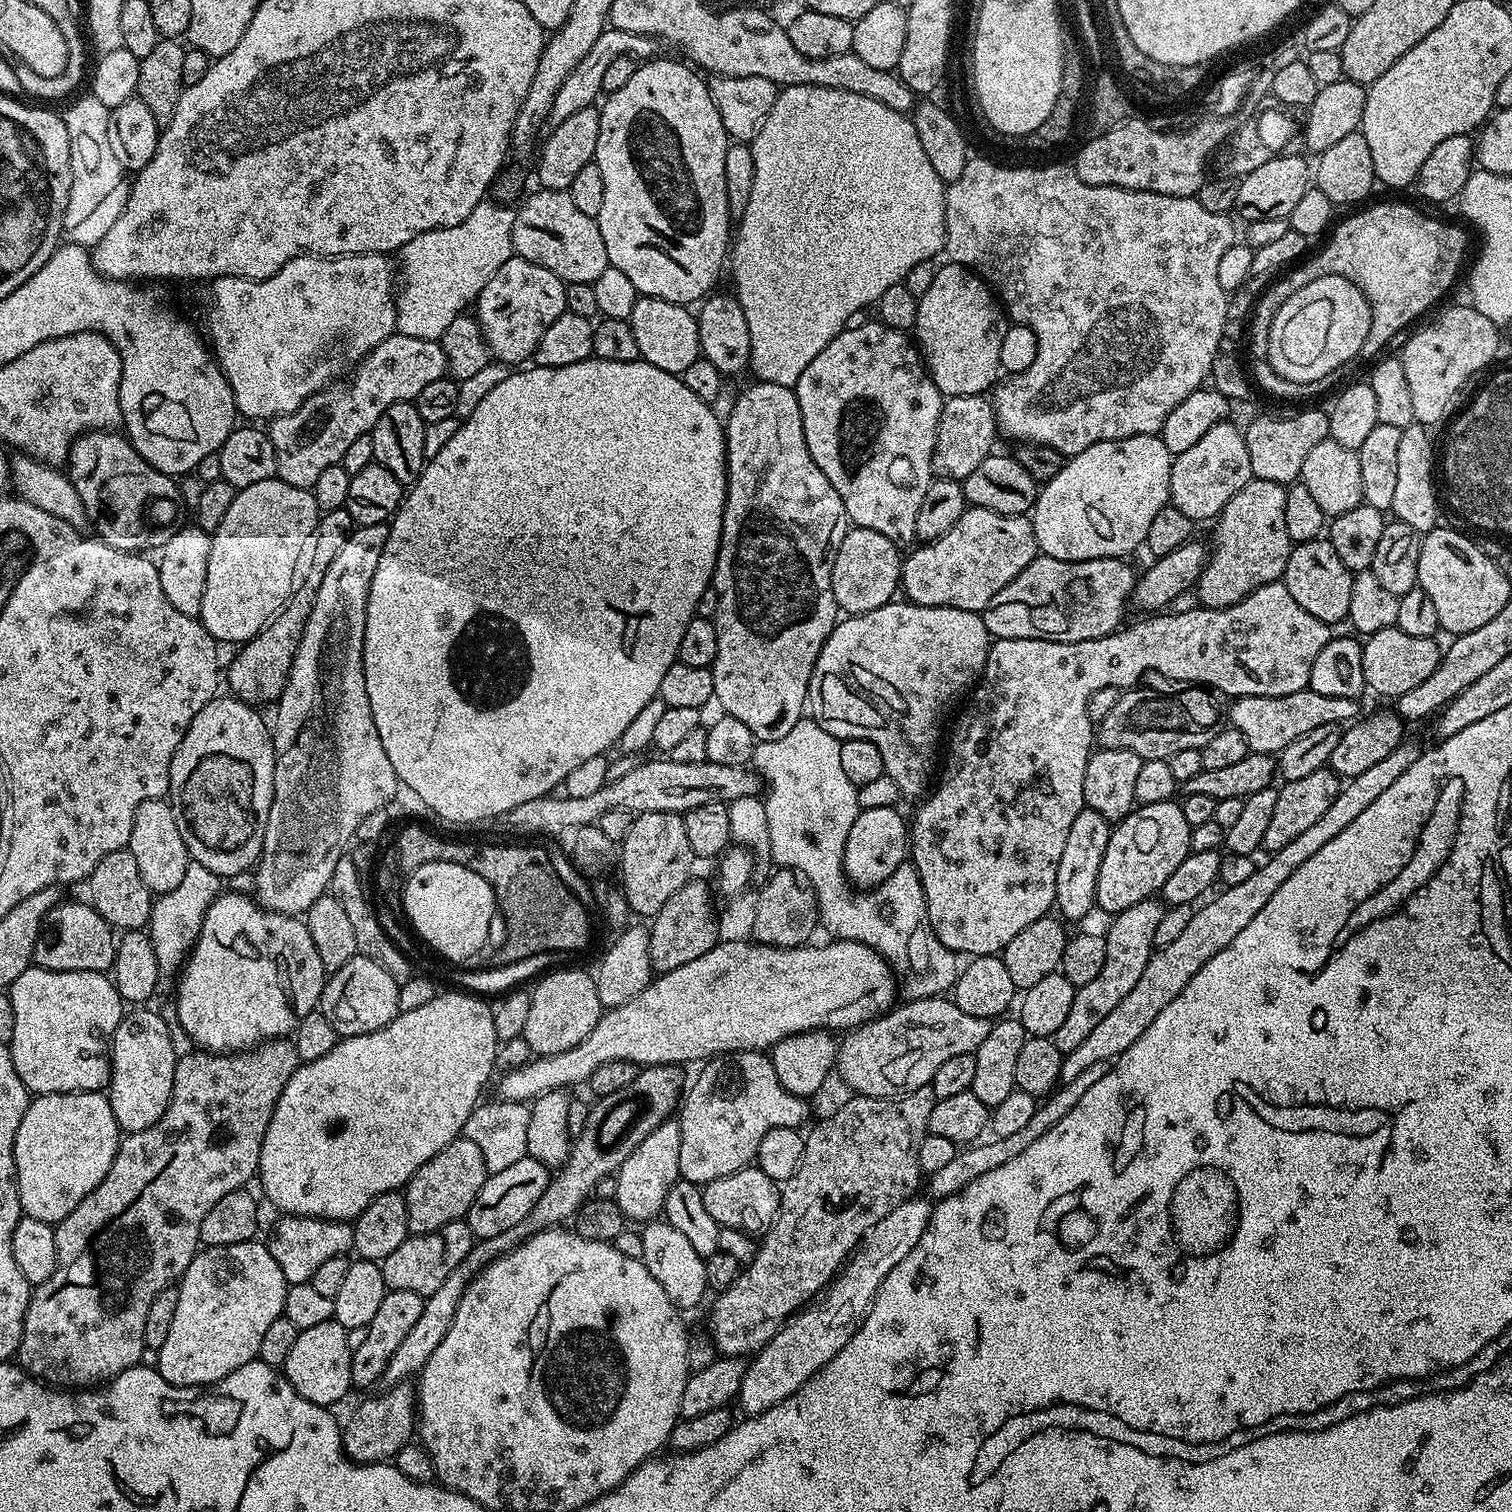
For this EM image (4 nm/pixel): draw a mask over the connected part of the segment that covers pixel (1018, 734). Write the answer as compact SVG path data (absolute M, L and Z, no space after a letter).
M1282 582L1274 584L1267 584L1266 586L1258 586L1258 590L1254 590L1246 598L1242 598L1234 606L1229 608L1205 608L1198 606L1194 610L1186 610L1186 614L1174 614L1168 612L1167 614L1152 614L1146 619L1140 620L1137 624L1132 624L1121 627L1115 632L1111 632L1109 636L1102 638L1094 638L1086 642L1074 642L1073 644L1063 644L1057 640L1027 640L1026 638L1014 638L1013 640L997 640L991 641L988 657L984 663L984 671L980 674L978 683L971 689L970 697L972 701L968 704L968 709L961 714L956 720L956 729L952 732L952 741L948 744L948 761L944 764L944 773L940 776L940 785L923 801L924 805L916 812L916 817L911 817L910 820L910 863L915 868L918 878L922 882L922 890L926 898L926 910L930 918L930 926L932 933L938 938L938 942L942 942L942 946L946 946L949 952L963 954L965 957L975 958L977 956L995 956L1003 953L1004 947L1010 942L1010 938L1015 938L1017 934L1022 934L1022 930L1026 930L1026 926L1030 926L1030 922L1038 922L1038 918L1049 915L1053 911L1056 903L1056 879L1058 878L1058 862L1062 862L1062 849L1066 846L1066 838L1070 835L1070 825L1073 824L1074 818L1078 818L1078 814L1086 807L1084 802L1084 783L1086 782L1086 766L1088 765L1088 758L1092 755L1094 748L1094 722L1088 716L1088 700L1091 698L1093 692L1102 690L1103 688L1119 688L1121 690L1128 690L1133 687L1134 682L1139 678L1143 672L1148 672L1153 668L1160 676L1165 676L1168 680L1181 680L1179 683L1184 686L1203 686L1208 690L1215 690L1217 693L1225 692L1228 698L1235 698L1238 696L1285 696L1286 694L1294 694L1295 692L1303 692L1308 688L1310 682L1310 669L1314 666L1314 658L1318 658L1318 654L1322 651L1322 646L1326 646L1328 640L1333 639L1333 629L1326 622L1322 622L1318 618L1314 618L1314 614L1302 610L1302 606L1298 606L1298 602L1294 602L1294 594L1290 594L1290 590L1286 590L1286 586Z

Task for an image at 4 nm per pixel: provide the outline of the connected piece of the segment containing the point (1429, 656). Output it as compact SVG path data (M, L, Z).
M1387 628L1386 630L1378 630L1374 635L1367 637L1363 641L1364 653L1362 654L1362 674L1364 675L1364 683L1369 689L1372 688L1380 696L1389 696L1395 698L1406 694L1406 690L1414 690L1414 686L1421 684L1425 678L1430 678L1430 674L1434 674L1434 670L1438 666L1442 655L1441 645L1436 645L1437 641L1431 636L1426 638L1414 638L1414 634L1406 634L1401 628Z

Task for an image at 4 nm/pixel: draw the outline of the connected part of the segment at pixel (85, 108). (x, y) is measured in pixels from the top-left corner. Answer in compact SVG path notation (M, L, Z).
M84 94L81 100L73 99L68 109L62 112L66 134L70 138L70 162L72 181L68 205L64 215L65 229L76 228L116 187L120 184L122 169L114 150L110 150L110 130L108 129L109 109L91 94Z

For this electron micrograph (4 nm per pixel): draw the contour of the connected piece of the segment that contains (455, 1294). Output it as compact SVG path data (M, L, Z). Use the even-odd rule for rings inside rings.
M654 1064L641 1067L637 1071L634 1082L630 1082L630 1086L622 1086L622 1090L614 1090L614 1094L599 1097L595 1101L597 1104L591 1105L586 1134L575 1141L572 1151L568 1153L568 1161L549 1179L546 1190L542 1194L542 1198L538 1198L534 1210L530 1210L530 1214L526 1214L526 1218L522 1222L518 1222L518 1226L510 1226L510 1230L489 1240L473 1243L470 1254L466 1254L464 1261L458 1266L454 1266L454 1270L450 1270L446 1282L442 1282L442 1286L438 1286L438 1290L434 1290L434 1294L424 1297L422 1314L418 1317L418 1322L414 1322L414 1327L406 1333L406 1339L399 1344L398 1350L394 1350L394 1354L390 1357L390 1362L382 1374L380 1384L384 1388L392 1388L396 1384L419 1377L426 1362L430 1362L430 1354L434 1354L434 1350L438 1350L442 1338L446 1338L446 1330L450 1330L450 1326L454 1322L458 1302L462 1302L462 1294L477 1272L485 1268L491 1260L496 1260L512 1248L518 1247L532 1233L542 1232L546 1228L554 1228L571 1221L579 1212L580 1205L593 1195L598 1182L602 1178L616 1173L622 1166L622 1162L626 1162L626 1158L630 1158L630 1154L634 1154L638 1142L642 1142L642 1138L646 1138L646 1134L650 1134L650 1130L654 1130L662 1121L673 1115L674 1109L681 1099L682 1089L685 1087L684 1080L680 1077L680 1071L681 1069L675 1064ZM611 1132L620 1133L617 1134L616 1141L603 1152L596 1143L603 1136L610 1135Z

